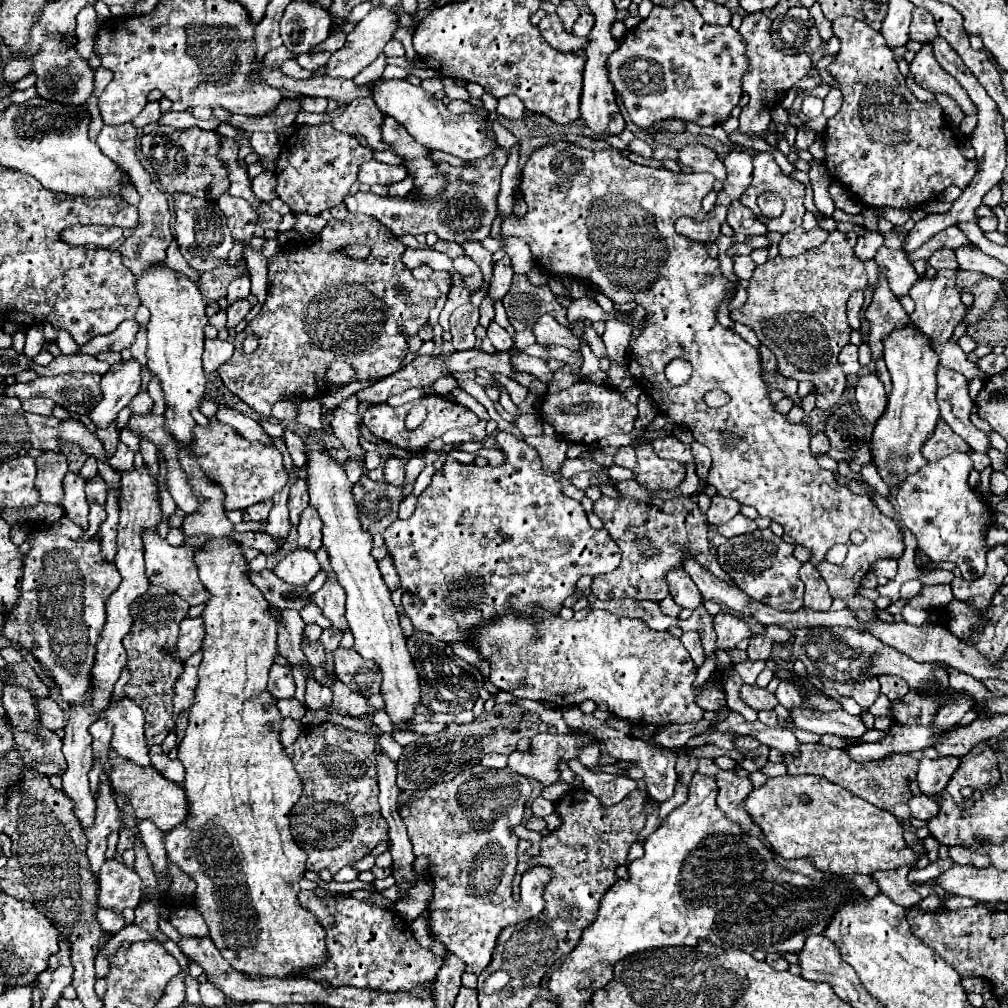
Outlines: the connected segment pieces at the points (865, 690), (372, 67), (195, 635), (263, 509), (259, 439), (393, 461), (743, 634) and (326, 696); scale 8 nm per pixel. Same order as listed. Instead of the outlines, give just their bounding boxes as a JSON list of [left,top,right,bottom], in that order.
[[852,677,878,707],[353,53,387,85],[164,619,204,661],[246,501,272,521],[218,407,274,445],[384,457,404,487],[714,611,748,649],[306,673,332,709]]

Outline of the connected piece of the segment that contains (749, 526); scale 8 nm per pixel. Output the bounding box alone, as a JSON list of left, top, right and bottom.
[718,513,756,537]

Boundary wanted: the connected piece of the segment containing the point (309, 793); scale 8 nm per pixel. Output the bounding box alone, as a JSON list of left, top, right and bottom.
[285,721,388,875]

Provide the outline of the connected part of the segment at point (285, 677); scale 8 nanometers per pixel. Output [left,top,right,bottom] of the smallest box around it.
[268,665,294,699]

